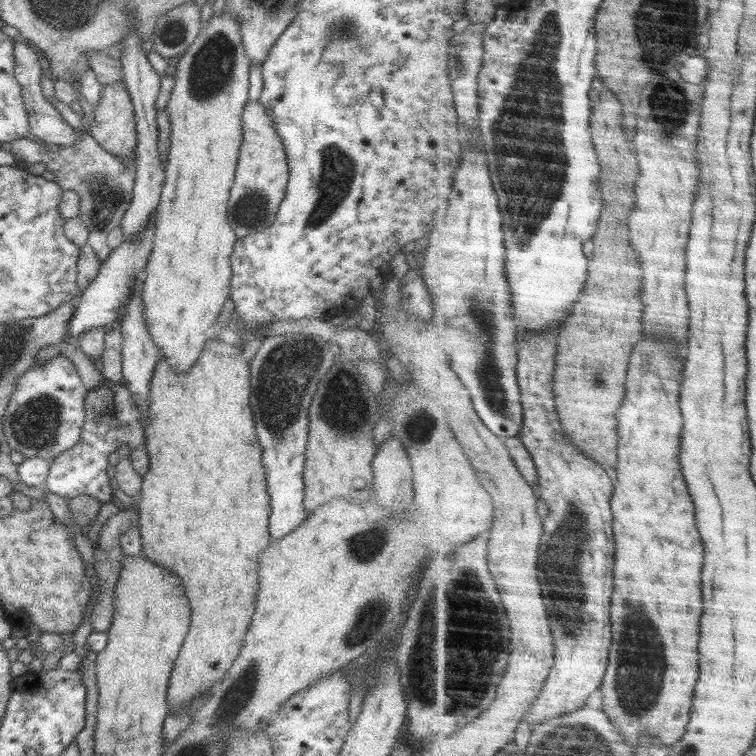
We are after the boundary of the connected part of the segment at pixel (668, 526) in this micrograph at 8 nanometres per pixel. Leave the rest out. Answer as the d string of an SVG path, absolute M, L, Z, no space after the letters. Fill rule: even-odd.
M646 338L642 344L638 344L636 352L634 352L634 360L632 360L632 368L630 368L630 396L628 396L628 402L622 406L622 412L618 412L618 420L622 420L620 424L620 432L622 432L622 460L620 460L620 466L618 466L618 480L620 480L620 486L616 488L616 494L614 494L614 512L616 512L616 536L618 536L618 564L616 564L616 594L614 594L614 650L611 651L611 663L609 670L606 673L603 686L602 694L606 696L604 698L604 708L606 712L610 712L612 722L618 725L622 736L632 743L634 750L637 751L640 746L639 742L642 741L644 734L650 734L652 738L656 740L662 740L668 747L674 746L678 741L689 732L689 726L691 722L691 714L693 711L694 697L697 694L697 686L701 682L701 654L700 654L700 636L702 636L702 616L704 616L704 592L702 592L702 572L704 572L704 564L706 564L707 548L704 544L704 538L698 530L698 518L696 518L696 504L692 500L692 494L690 494L690 488L688 488L688 482L686 482L686 476L684 476L684 466L682 466L682 460L680 460L680 454L682 454L682 434L684 434L684 414L682 414L682 406L680 406L680 394L682 394L682 382L676 378L680 372L684 370L684 354L682 354L682 348L674 346L674 344L666 344L664 340L656 340L656 338Z

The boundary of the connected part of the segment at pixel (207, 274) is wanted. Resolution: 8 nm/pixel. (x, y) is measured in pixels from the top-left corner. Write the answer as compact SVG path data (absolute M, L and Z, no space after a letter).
M224 8L224 12L221 15L214 15L206 24L201 25L200 32L194 44L184 54L179 56L178 64L176 64L176 74L173 75L174 86L172 87L170 98L165 108L170 121L170 148L167 161L165 162L165 181L162 185L161 199L157 206L154 246L144 273L142 302L144 303L144 322L146 323L148 332L152 340L156 343L156 346L161 350L164 360L178 374L184 374L184 371L189 369L198 360L206 344L206 340L212 336L211 332L214 323L218 323L218 317L224 303L230 297L230 276L232 275L230 256L232 256L234 244L238 239L234 229L229 225L227 204L235 179L235 170L243 139L241 114L248 100L248 77L252 65L250 57L246 56L244 46L242 46L242 38L240 38L241 28L239 26L241 26L241 22L226 8Z

